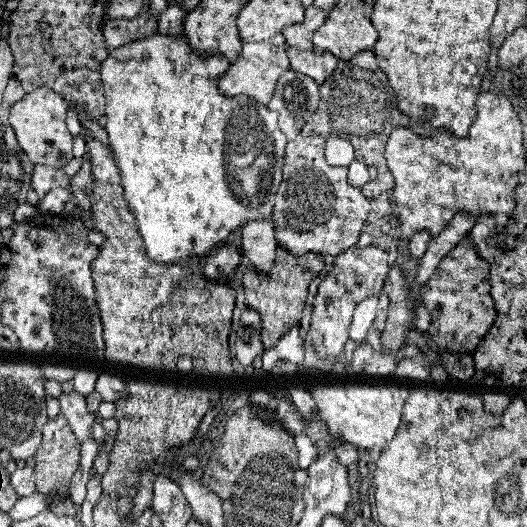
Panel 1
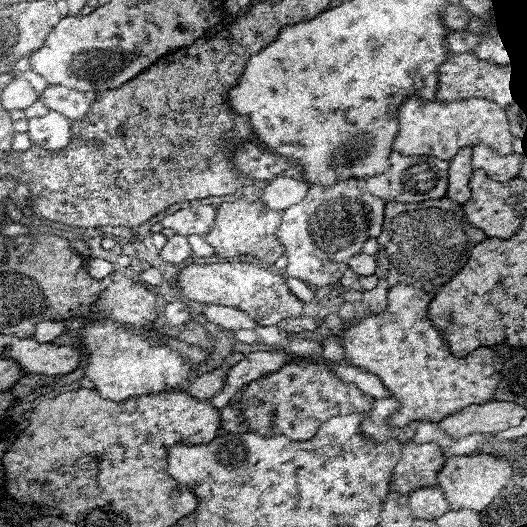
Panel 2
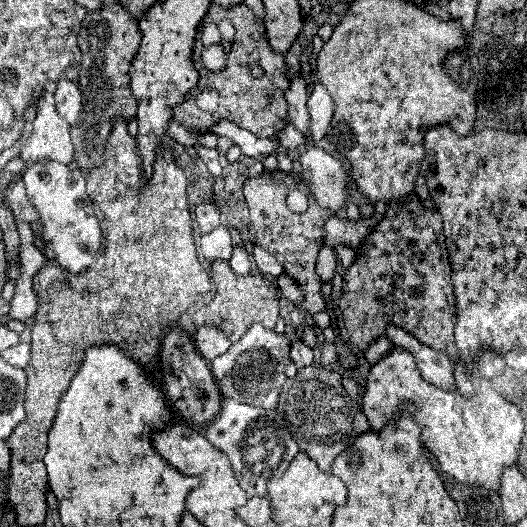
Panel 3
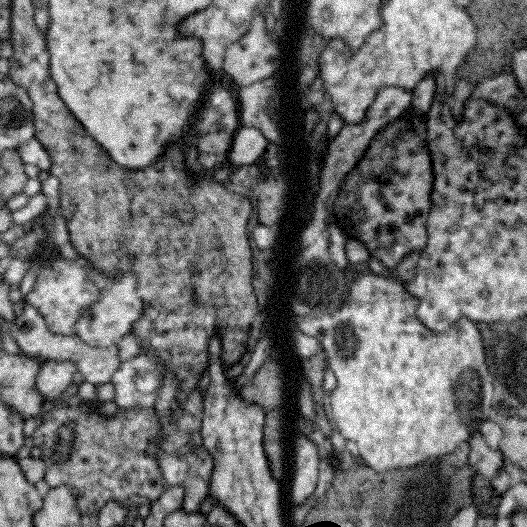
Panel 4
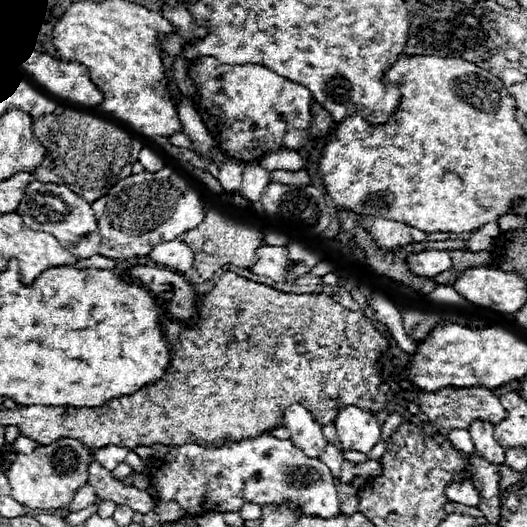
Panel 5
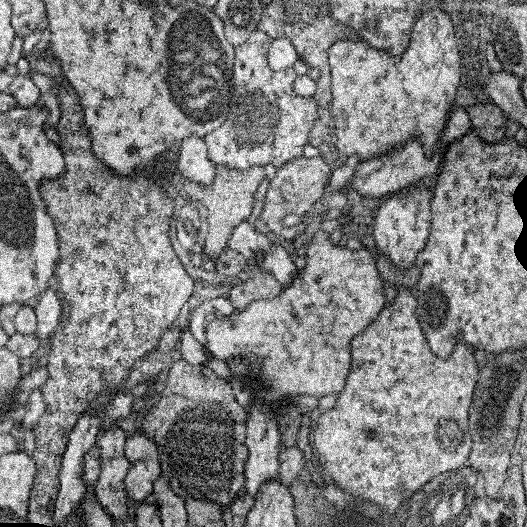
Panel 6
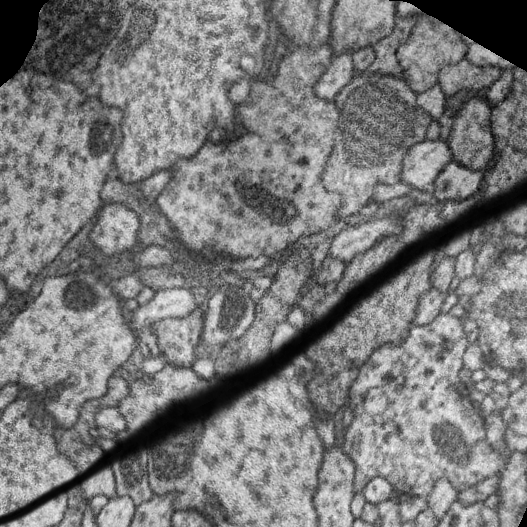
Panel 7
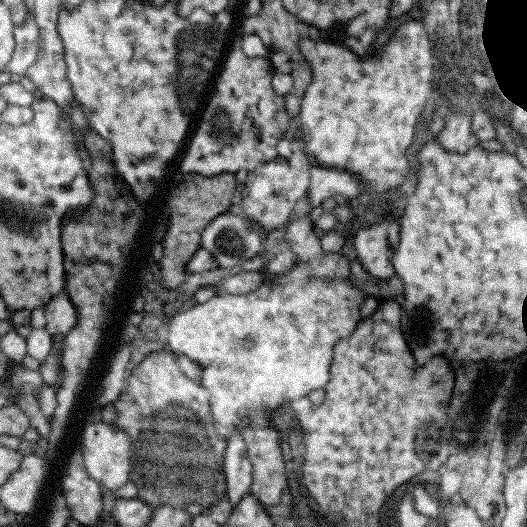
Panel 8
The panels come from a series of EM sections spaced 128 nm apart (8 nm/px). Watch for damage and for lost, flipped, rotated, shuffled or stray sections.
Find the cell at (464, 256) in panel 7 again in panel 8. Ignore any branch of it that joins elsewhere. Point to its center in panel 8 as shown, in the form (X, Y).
(40, 342)

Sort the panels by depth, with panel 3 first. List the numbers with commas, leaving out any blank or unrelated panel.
3, 4, 5, 2, 1, 6, 8, 7

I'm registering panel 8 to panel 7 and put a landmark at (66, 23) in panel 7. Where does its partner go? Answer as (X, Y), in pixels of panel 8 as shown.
(497, 419)

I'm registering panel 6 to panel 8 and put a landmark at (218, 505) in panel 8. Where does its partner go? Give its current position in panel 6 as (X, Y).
(242, 503)

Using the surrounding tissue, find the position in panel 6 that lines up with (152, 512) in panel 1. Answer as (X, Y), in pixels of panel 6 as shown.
(92, 444)

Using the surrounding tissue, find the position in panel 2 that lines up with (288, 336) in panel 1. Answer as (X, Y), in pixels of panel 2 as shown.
(203, 252)

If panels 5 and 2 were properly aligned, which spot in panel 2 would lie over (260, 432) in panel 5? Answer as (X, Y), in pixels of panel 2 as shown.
(127, 86)

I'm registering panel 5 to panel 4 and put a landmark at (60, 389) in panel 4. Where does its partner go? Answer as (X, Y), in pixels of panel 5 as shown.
(345, 499)

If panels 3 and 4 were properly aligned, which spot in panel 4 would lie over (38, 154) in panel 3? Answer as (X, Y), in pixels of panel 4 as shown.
(85, 348)

